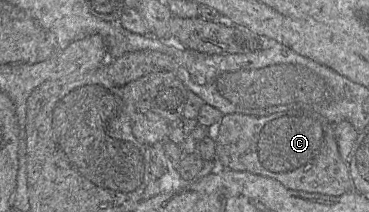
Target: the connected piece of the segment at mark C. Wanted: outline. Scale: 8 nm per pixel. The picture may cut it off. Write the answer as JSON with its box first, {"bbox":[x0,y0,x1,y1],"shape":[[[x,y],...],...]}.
{"bbox":[216,109,352,196],"shape":[[[292,109],[269,116],[227,114],[218,124],[216,162],[219,168],[226,170],[248,171],[273,178],[287,189],[339,196],[352,190],[352,181],[348,164],[339,154],[333,127],[323,116],[304,109]]]}

